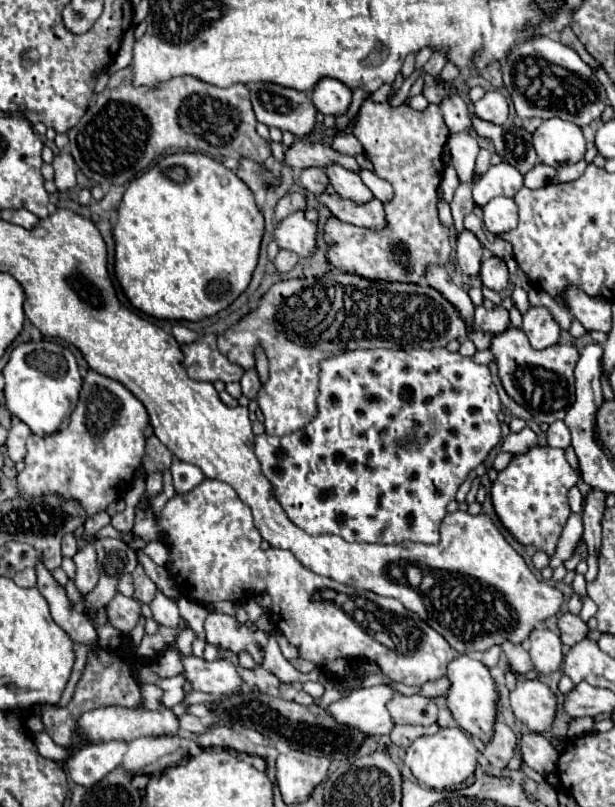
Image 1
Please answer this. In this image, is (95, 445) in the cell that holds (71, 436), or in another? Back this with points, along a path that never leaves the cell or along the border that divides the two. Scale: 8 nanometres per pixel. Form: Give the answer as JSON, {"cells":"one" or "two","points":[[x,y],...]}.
{"cells":"one","points":[[84,437]]}

